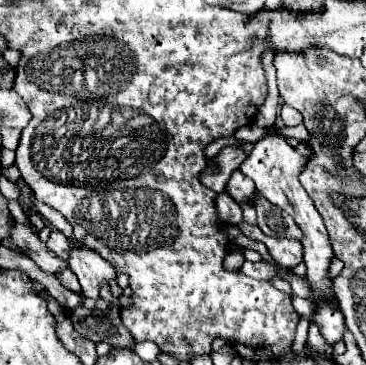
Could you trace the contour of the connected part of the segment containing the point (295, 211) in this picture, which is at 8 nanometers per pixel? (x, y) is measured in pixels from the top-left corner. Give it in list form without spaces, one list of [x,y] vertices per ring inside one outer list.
[[[266,136],[260,142],[254,144],[254,150],[250,152],[250,156],[240,164],[240,172],[248,178],[254,180],[256,184],[256,192],[260,192],[266,200],[270,200],[272,204],[276,204],[278,208],[286,210],[294,222],[300,226],[302,230],[302,246],[304,246],[304,264],[306,264],[306,280],[310,282],[312,292],[316,294],[314,300],[314,314],[310,318],[312,324],[318,324],[320,334],[324,336],[324,340],[328,344],[336,344],[344,338],[344,314],[340,312],[338,304],[334,304],[334,284],[332,278],[328,274],[330,262],[332,262],[332,246],[328,242],[328,234],[326,234],[326,226],[322,222],[320,212],[314,208],[310,196],[306,194],[306,190],[302,188],[298,176],[306,166],[306,156],[302,156],[296,148],[292,148],[282,136]]]

